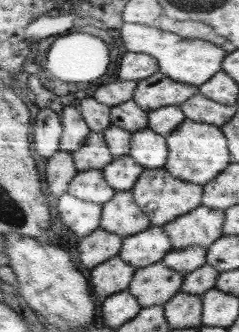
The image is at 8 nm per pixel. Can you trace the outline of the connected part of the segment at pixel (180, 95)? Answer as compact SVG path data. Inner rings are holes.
M156 72L137 83L133 100L140 109L149 113L169 105L180 106L196 93L198 93L198 86L178 83L177 80L168 79L163 73Z

